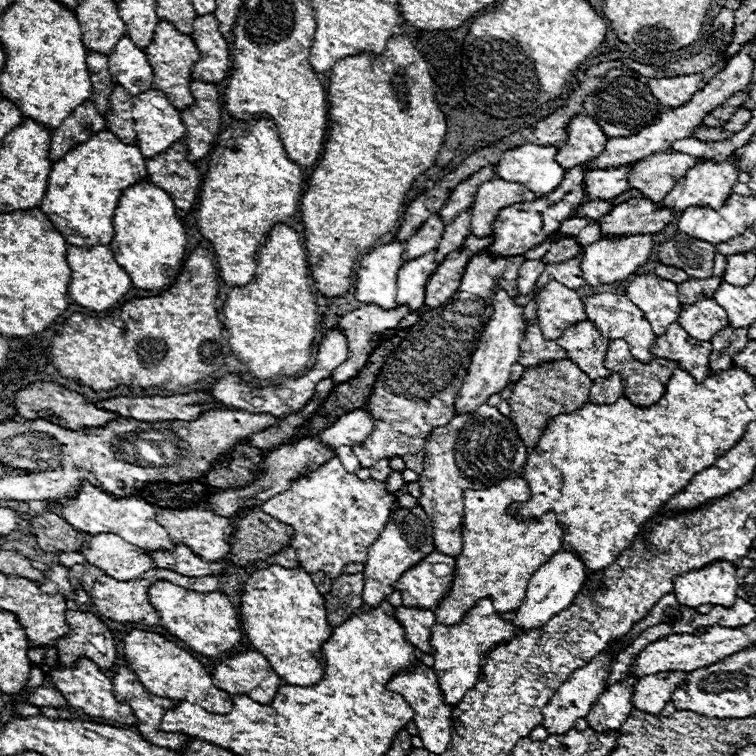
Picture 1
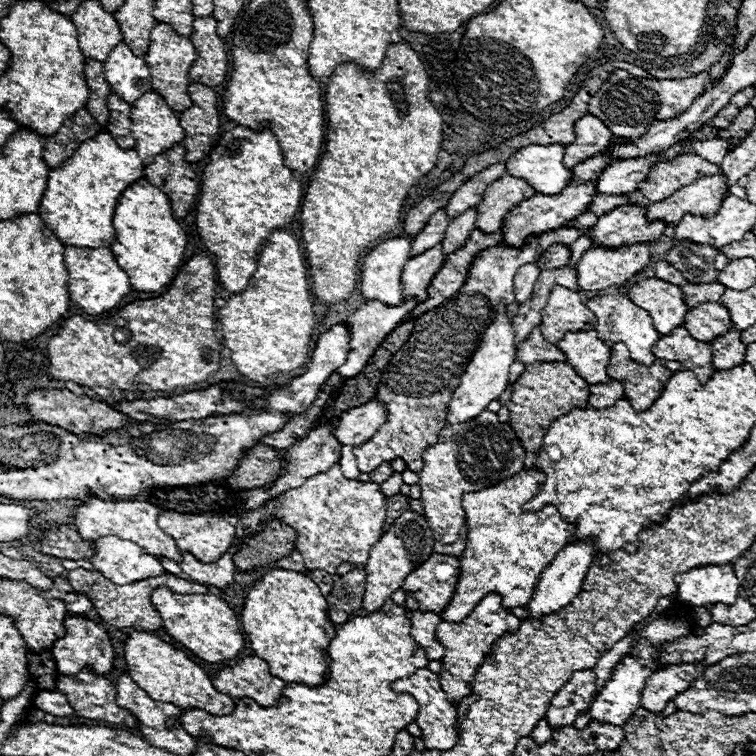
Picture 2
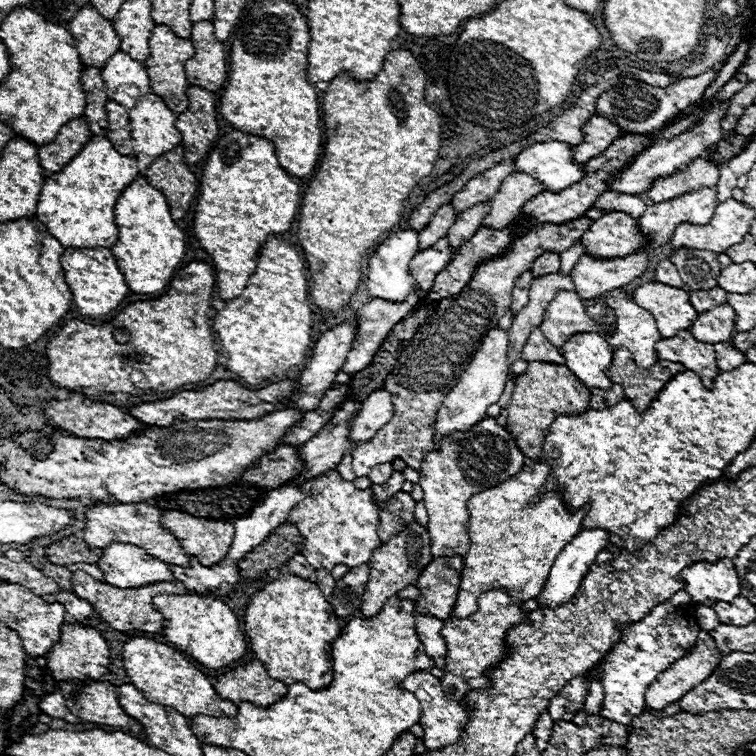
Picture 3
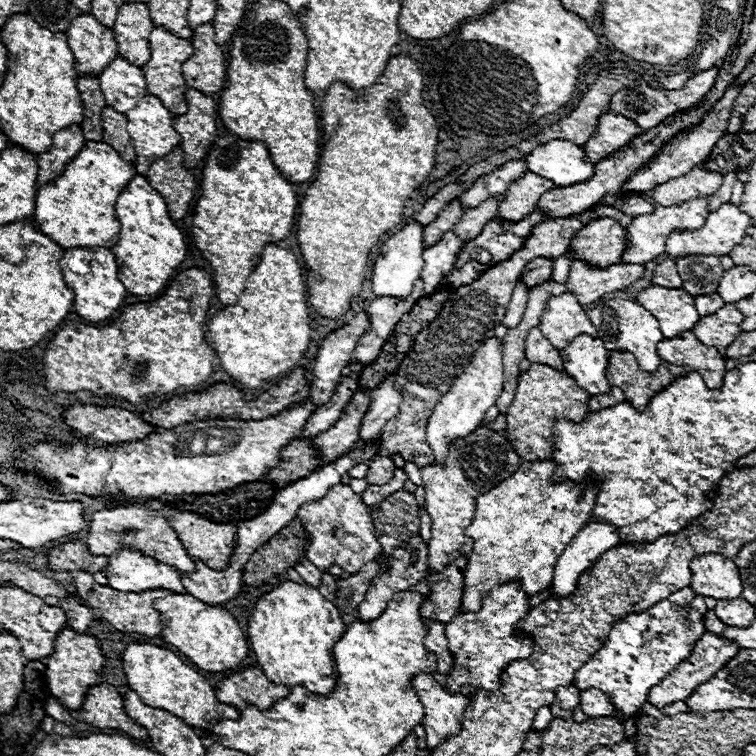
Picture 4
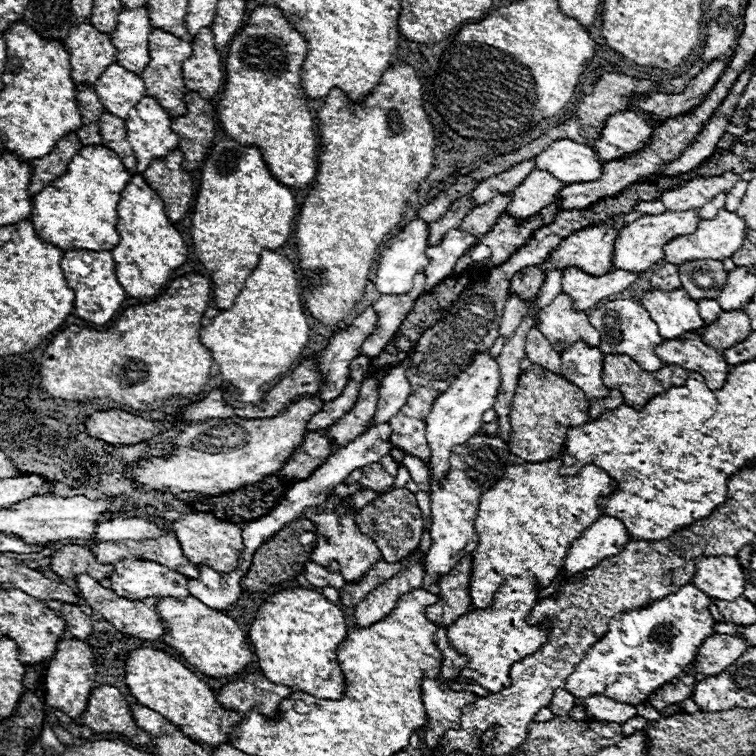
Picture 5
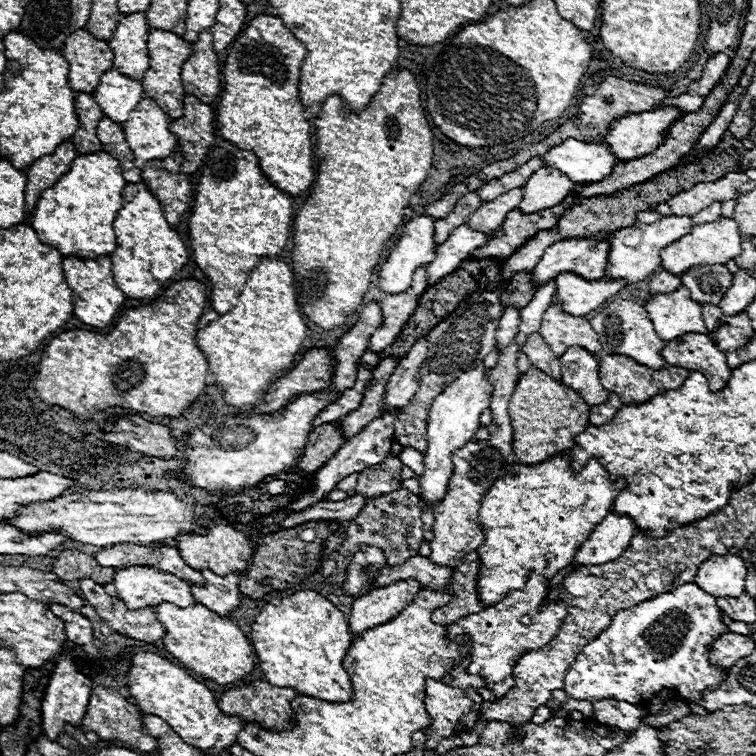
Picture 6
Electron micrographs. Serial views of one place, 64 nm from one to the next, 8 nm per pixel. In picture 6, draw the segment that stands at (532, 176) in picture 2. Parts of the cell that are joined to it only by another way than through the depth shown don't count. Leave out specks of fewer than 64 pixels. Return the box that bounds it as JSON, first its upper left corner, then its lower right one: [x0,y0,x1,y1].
[542,138,620,184]

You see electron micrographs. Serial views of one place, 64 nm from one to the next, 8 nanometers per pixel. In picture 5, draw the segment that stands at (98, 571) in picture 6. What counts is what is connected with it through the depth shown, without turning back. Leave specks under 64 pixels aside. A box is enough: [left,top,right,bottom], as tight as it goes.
[50,544,112,580]

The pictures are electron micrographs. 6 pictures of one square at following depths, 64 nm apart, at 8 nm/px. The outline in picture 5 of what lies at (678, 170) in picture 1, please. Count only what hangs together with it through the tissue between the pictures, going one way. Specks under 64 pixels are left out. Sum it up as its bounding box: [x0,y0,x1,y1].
[660,172,740,212]

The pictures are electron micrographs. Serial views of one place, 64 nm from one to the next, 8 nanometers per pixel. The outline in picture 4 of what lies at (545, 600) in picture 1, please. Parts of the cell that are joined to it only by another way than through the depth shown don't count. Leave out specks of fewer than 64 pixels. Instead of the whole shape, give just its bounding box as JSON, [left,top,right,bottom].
[550,522,620,598]

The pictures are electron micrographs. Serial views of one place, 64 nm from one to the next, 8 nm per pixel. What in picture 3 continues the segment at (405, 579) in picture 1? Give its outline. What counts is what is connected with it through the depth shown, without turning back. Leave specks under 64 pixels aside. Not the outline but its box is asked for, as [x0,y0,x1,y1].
[414,556,462,620]

